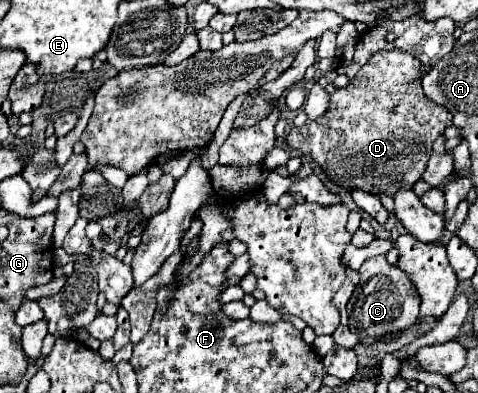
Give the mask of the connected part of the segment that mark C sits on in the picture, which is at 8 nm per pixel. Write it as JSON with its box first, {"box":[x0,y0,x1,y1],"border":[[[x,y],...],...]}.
{"box":[347,255,421,345],"border":[[[379,255],[367,259],[361,265],[359,273],[361,281],[347,303],[347,313],[349,313],[349,329],[361,335],[363,345],[371,345],[389,333],[403,331],[413,323],[417,323],[421,297],[417,293],[415,283],[403,269],[399,269],[397,265],[389,265],[387,259]]]}

